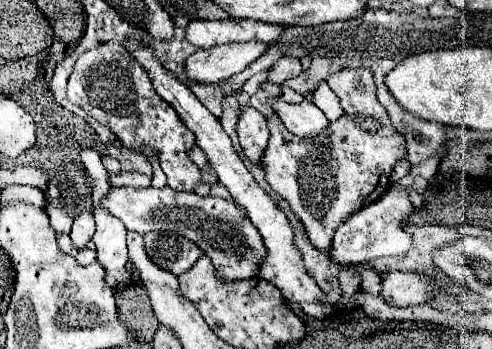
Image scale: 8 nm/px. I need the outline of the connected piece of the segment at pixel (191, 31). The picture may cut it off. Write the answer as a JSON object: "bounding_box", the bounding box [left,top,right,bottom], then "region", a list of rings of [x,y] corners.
{"bounding_box":[185,19,285,49],"region":[[[235,19],[235,21],[191,21],[185,27],[187,41],[199,49],[211,49],[215,45],[233,43],[233,41],[263,41],[273,43],[279,39],[279,33],[285,27],[271,25],[263,21],[251,19]]]}

